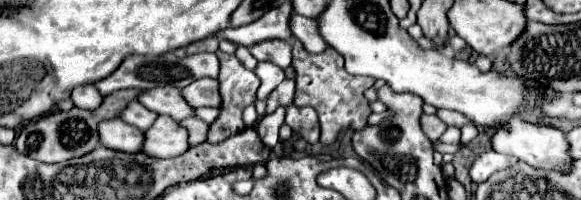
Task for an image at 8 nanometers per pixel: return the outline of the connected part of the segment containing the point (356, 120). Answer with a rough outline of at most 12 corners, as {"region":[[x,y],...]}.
{"region":[[294,41],[294,105],[316,109],[320,143],[366,127],[364,89],[332,47]]}

